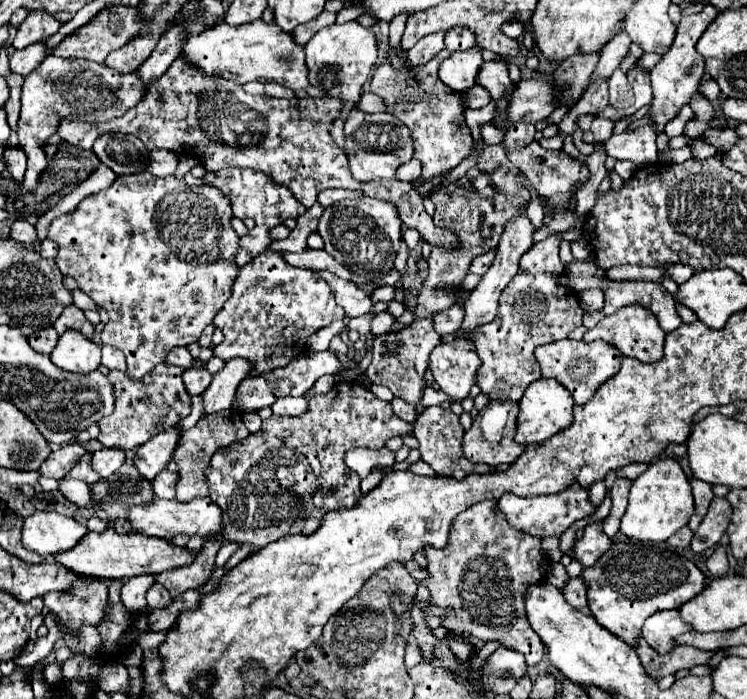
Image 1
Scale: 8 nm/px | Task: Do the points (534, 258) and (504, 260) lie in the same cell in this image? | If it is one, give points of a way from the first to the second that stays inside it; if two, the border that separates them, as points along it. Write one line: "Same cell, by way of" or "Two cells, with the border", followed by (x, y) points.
Two cells, with the border (474, 334), (478, 331), (478, 328), (495, 320), (501, 293), (511, 282), (511, 279), (517, 275), (521, 257), (534, 244)

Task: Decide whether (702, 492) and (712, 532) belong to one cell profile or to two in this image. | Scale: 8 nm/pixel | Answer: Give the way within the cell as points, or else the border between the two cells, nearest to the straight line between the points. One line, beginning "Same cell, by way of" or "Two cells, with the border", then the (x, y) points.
Two cells, with the border (694, 532), (697, 531), (699, 525), (703, 522), (703, 519), (705, 518), (707, 511), (709, 510), (710, 504), (716, 497)

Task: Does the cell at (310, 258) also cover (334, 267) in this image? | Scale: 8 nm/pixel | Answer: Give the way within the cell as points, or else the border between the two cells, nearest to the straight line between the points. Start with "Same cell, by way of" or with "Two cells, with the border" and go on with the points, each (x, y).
Same cell, by way of (332, 265)

